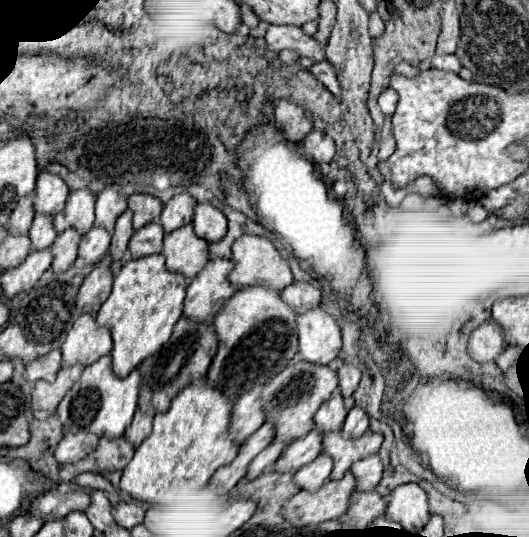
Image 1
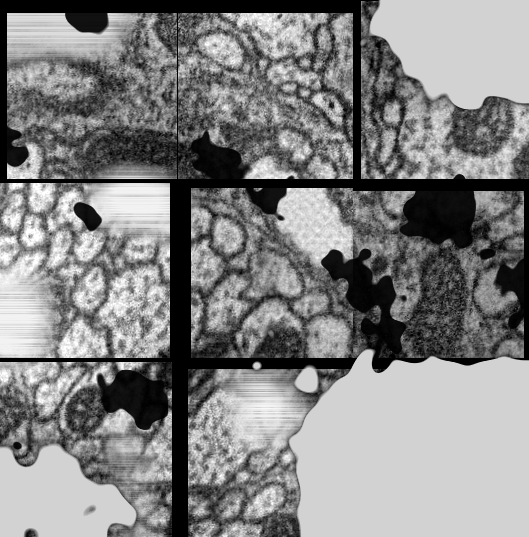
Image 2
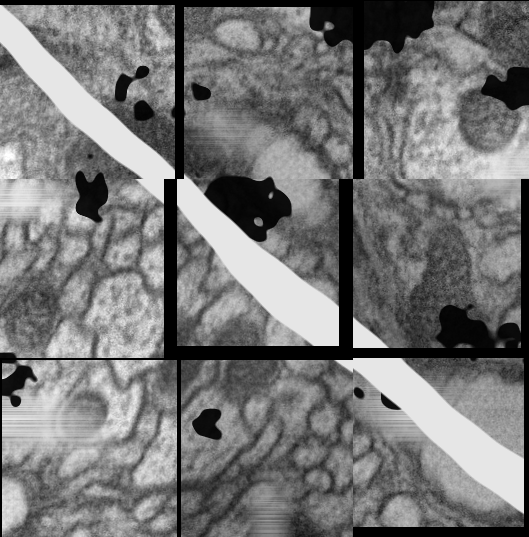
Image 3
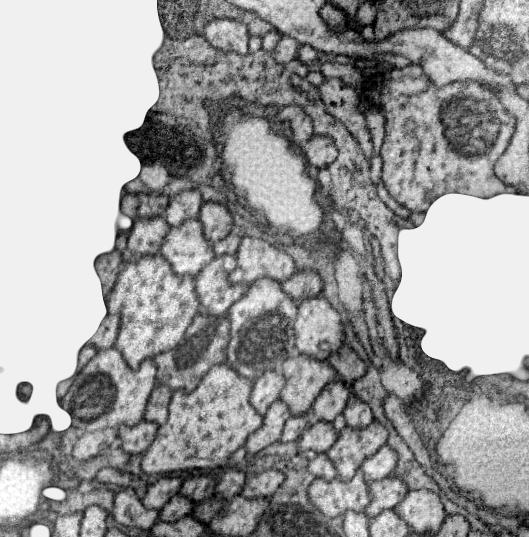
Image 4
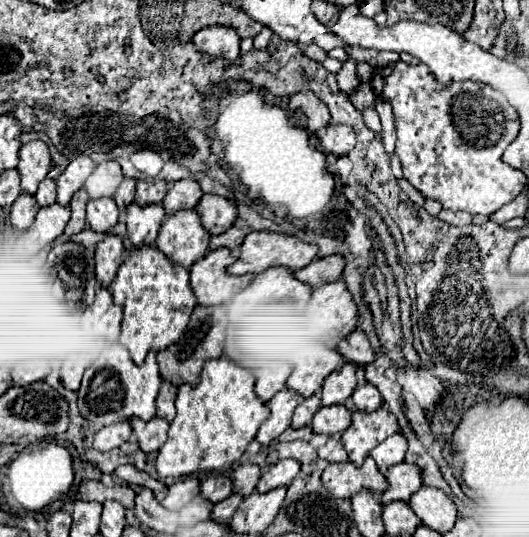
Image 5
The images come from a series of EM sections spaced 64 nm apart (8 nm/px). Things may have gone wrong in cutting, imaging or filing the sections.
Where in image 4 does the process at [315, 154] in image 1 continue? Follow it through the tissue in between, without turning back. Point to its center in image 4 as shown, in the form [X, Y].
[319, 151]

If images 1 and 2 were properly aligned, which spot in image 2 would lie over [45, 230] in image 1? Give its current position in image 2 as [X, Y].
[34, 232]

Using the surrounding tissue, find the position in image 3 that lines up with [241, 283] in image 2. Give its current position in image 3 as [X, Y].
[201, 276]

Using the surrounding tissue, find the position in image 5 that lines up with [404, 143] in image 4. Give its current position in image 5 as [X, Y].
[418, 135]

